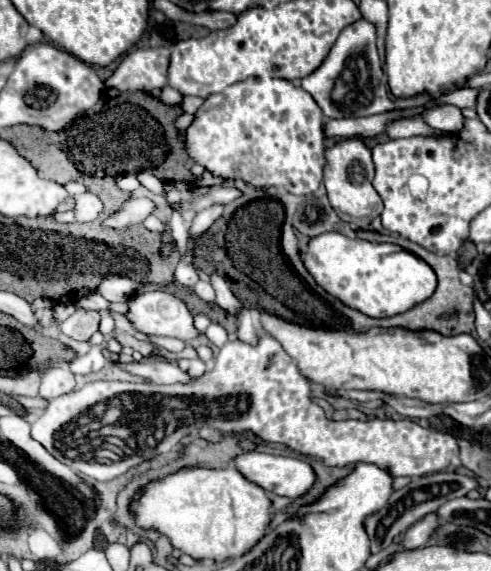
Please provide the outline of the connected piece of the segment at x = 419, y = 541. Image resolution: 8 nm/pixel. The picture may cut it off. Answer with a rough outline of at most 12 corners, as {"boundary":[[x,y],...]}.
{"boundary":[[437,514],[415,522],[403,534],[405,548],[421,548],[439,526]]}

